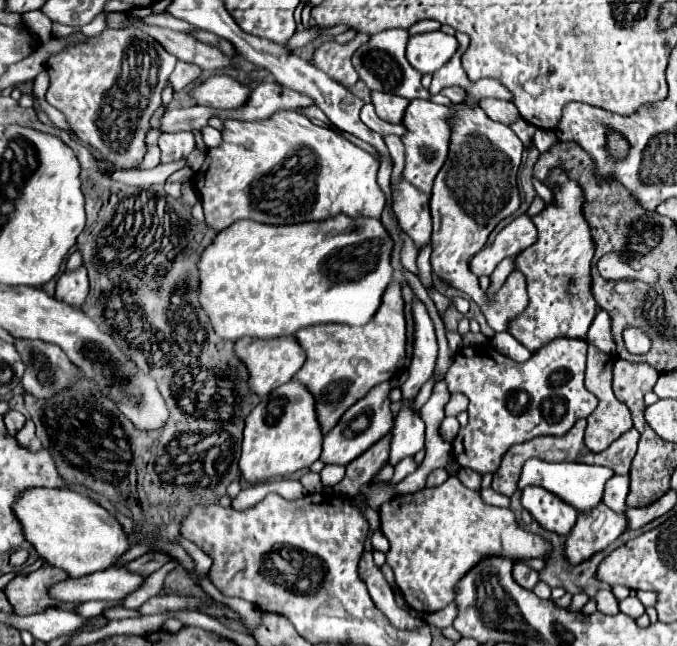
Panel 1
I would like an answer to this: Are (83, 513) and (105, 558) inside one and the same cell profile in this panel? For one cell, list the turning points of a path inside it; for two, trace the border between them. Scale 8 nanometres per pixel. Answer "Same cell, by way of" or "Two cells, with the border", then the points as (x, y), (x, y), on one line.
Same cell, by way of (99, 552)

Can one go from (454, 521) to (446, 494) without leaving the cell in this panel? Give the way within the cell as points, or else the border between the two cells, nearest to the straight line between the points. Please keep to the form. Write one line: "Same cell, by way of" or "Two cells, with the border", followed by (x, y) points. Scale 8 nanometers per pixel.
Same cell, by way of (459, 505)

